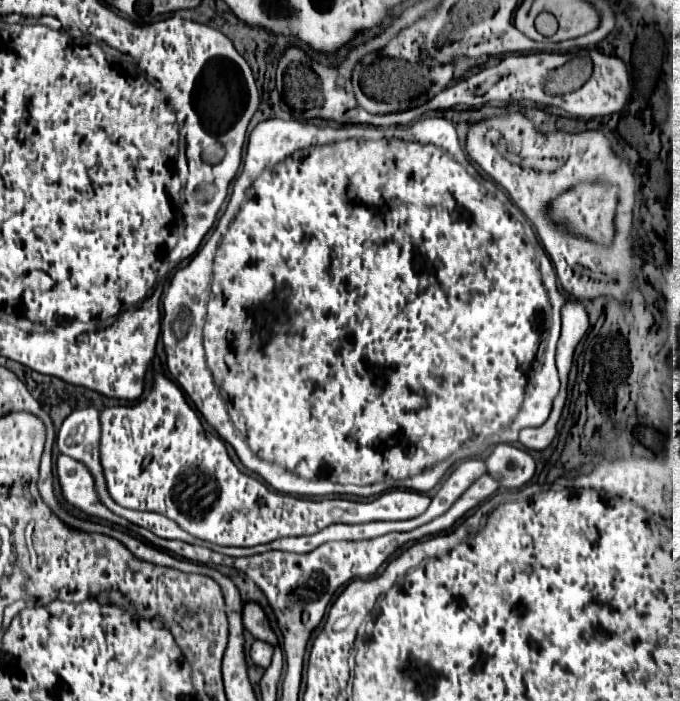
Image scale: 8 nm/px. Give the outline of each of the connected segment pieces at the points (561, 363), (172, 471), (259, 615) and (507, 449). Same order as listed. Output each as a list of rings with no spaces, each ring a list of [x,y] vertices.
[[[567,300],[561,310],[563,326],[561,326],[561,338],[557,342],[557,370],[561,378],[561,392],[567,392],[567,374],[571,370],[573,352],[583,334],[589,328],[589,316],[585,310],[585,304],[581,300]]]
[[[155,372],[149,396],[135,406],[109,406],[101,410],[101,466],[111,498],[131,510],[157,512],[177,522],[185,532],[199,540],[207,540],[219,546],[257,546],[269,544],[277,538],[305,536],[323,530],[329,524],[361,524],[371,520],[409,520],[423,514],[431,502],[427,494],[411,490],[389,490],[369,502],[353,502],[345,498],[314,500],[283,494],[245,472],[241,472],[227,454],[223,440],[207,432],[187,404],[181,388],[163,374]]]
[[[247,602],[243,606],[243,626],[245,630],[249,630],[253,634],[255,640],[261,640],[261,642],[267,642],[271,646],[277,646],[277,638],[265,618],[265,612],[261,610],[259,604],[255,602]]]
[[[497,444],[485,460],[485,466],[487,474],[491,474],[501,488],[521,488],[535,472],[535,460],[531,454],[511,444]]]

